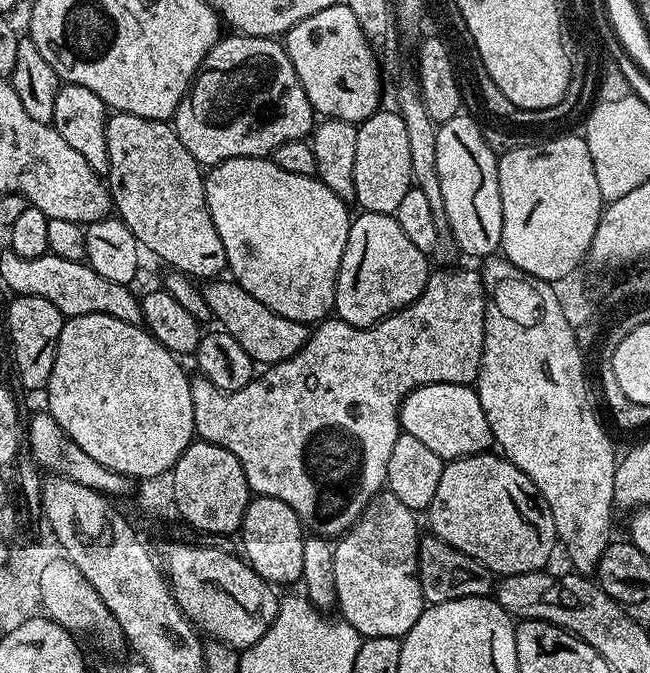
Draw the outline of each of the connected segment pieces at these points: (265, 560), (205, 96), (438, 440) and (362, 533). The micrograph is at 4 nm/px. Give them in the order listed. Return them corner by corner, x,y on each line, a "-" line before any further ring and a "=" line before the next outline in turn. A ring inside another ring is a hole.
256,496
249,499
244,521
240,523
239,539
244,539
243,559
273,586
297,583
302,574
302,546
306,529
298,514
278,498
=
231,35
209,50
187,96
176,107
176,137
201,166
239,156
271,157
282,142
311,137
314,127
310,98
302,90
287,47
267,36
=
423,384
415,388
400,403
400,427
418,438
418,442
424,443
429,450
434,450
434,454
438,454
445,462
489,451
494,444
490,422
486,422
486,410
482,410
475,387
466,384
=
381,491
371,502
364,507
364,512
360,515
359,520
335,541
332,549
332,561
334,562
334,586
336,587
336,603
338,612
342,619
350,626
354,626
354,630
358,630
361,637
367,638
403,638
408,631
414,626
414,622
418,622
418,618
424,613
426,601
422,594
420,579
418,578
418,550
420,549
420,538
422,529
416,525
418,520
417,513
410,511
406,506
402,506
402,502
398,502
398,498
394,498
394,494
390,491

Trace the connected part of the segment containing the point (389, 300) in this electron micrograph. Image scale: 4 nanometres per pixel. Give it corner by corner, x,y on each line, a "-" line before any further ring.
361,211
360,217
352,220
352,225
348,231
348,241
346,250
342,254
342,262
338,270
336,279
336,307
335,315
347,324
354,325
355,328
370,328
377,324
385,316
392,316
398,310
402,310
426,286
430,275
428,268
429,257
406,234
402,234
402,226
398,226
395,215
374,214
373,212

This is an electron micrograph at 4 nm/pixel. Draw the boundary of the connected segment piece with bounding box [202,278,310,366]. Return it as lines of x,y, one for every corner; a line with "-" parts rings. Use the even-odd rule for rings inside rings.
213,278
203,285
202,291
206,298
206,306
210,306
212,320
223,331
229,332
250,354
250,358
257,365
271,366
278,362
286,362
286,358
294,358
302,346
306,346
310,335
309,325
302,322
294,322
290,318
282,318
282,314
274,314
270,306
262,306
254,294
246,294
242,286
231,278

